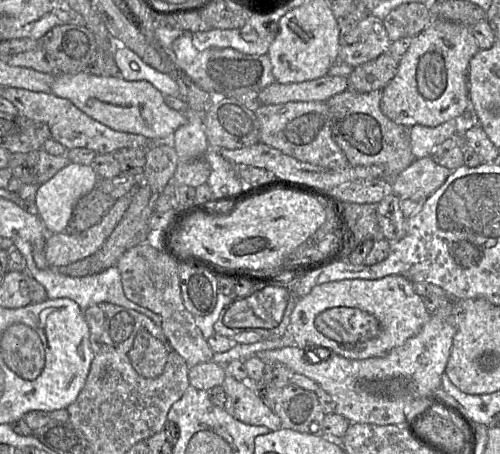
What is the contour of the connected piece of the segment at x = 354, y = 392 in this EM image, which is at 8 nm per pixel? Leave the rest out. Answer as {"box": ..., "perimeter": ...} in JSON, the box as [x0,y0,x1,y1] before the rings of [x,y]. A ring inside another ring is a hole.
{"box":[255,303,455,426],"perimeter":[[[450,303],[432,313],[429,321],[403,345],[381,357],[348,359],[328,348],[301,349],[297,346],[260,351],[255,356],[265,363],[280,362],[291,372],[317,382],[336,402],[335,413],[350,423],[406,426],[410,419],[405,416],[406,406],[419,398],[434,398],[433,392],[441,387],[455,333],[455,318]]]}

